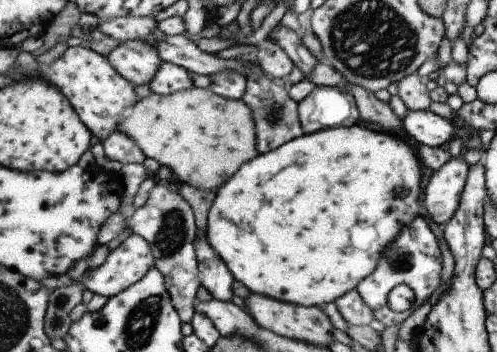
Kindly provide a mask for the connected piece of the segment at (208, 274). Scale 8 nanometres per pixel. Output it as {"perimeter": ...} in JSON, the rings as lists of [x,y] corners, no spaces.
{"perimeter":[[[204,235],[197,240],[200,270],[203,276],[203,286],[213,295],[215,299],[225,302],[233,302],[235,296],[236,278],[225,260],[215,252],[213,244],[209,242],[209,236]]]}

